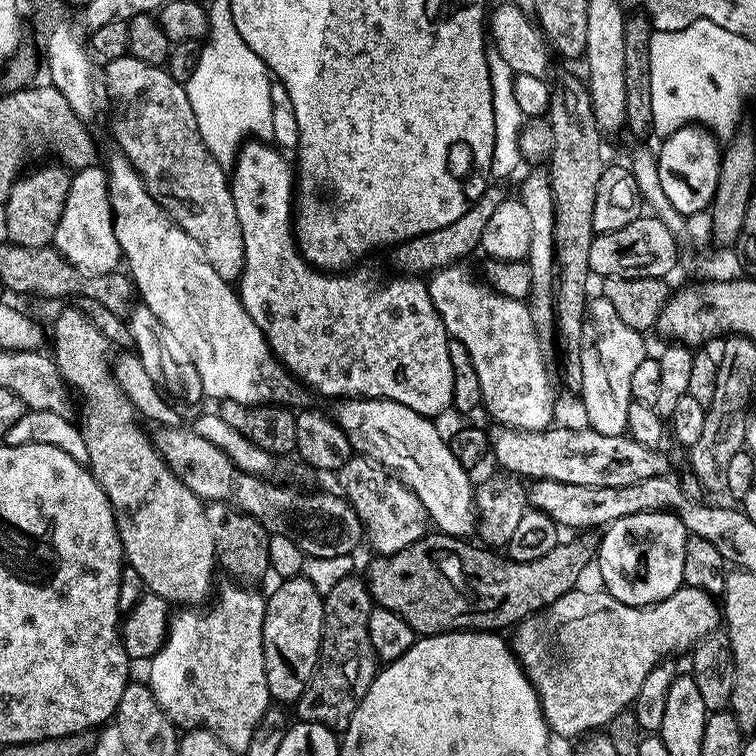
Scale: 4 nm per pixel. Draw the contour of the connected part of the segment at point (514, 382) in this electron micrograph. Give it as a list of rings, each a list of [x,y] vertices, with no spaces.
[[[464,266],[444,268],[431,273],[427,281],[428,293],[446,326],[449,337],[466,346],[474,370],[478,370],[478,384],[482,386],[482,408],[496,419],[497,425],[527,432],[542,432],[553,427],[556,396],[552,393],[552,380],[548,377],[548,364],[544,361],[542,337],[536,331],[531,307],[523,300],[506,298],[494,291],[483,279],[471,276]]]

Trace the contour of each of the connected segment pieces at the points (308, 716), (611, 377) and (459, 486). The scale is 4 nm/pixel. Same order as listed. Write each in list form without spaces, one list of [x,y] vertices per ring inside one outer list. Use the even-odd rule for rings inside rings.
[[[344,576],[332,584],[324,598],[324,637],[320,639],[316,675],[310,678],[306,690],[294,705],[305,724],[321,724],[333,730],[343,730],[354,718],[354,710],[370,690],[378,671],[376,652],[370,643],[369,618],[374,607],[367,583],[360,577]]]
[[[603,294],[589,299],[588,307],[584,309],[582,322],[582,386],[579,399],[584,399],[584,416],[587,427],[598,430],[598,434],[622,436],[628,431],[630,406],[633,399],[630,394],[630,378],[635,368],[644,360],[645,337],[641,333],[630,330],[626,322],[622,322],[614,310],[614,305]]]
[[[344,398],[339,401],[340,404],[336,408],[336,412],[334,411],[334,419],[342,426],[342,430],[346,434],[346,438],[350,442],[350,446],[352,447],[353,453],[359,454],[361,457],[367,457],[369,460],[375,462],[380,465],[382,468],[387,469],[389,472],[395,474],[399,477],[399,480],[402,481],[410,491],[412,491],[418,499],[421,500],[422,506],[425,507],[428,512],[428,519],[431,521],[433,525],[436,524],[441,533],[446,536],[459,536],[461,538],[471,537],[471,532],[475,533],[478,528],[478,513],[476,510],[476,497],[474,495],[474,483],[472,484],[472,480],[470,477],[469,469],[463,468],[462,465],[459,464],[458,458],[455,457],[455,454],[452,453],[452,448],[449,444],[449,441],[444,438],[443,434],[439,432],[438,429],[435,428],[433,421],[429,419],[427,416],[423,416],[422,414],[418,414],[414,410],[410,410],[410,406],[402,406],[398,402],[394,402],[393,400],[366,400],[363,398]]]

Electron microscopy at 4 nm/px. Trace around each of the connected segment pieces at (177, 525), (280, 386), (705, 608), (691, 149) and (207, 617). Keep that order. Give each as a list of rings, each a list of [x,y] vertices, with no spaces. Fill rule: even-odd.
[[[77,306],[62,309],[56,316],[52,332],[50,328],[50,346],[51,342],[51,351],[65,384],[69,389],[76,391],[77,388],[80,391],[78,427],[89,454],[86,467],[98,486],[102,486],[110,502],[118,526],[118,538],[124,547],[126,564],[138,570],[143,587],[149,593],[160,595],[173,605],[180,604],[176,606],[203,605],[203,600],[213,595],[212,579],[218,573],[214,534],[210,534],[204,513],[205,501],[196,496],[194,490],[190,490],[190,486],[186,486],[186,482],[174,474],[174,470],[170,470],[153,444],[151,435],[147,431],[144,433],[145,425],[138,419],[135,406],[116,384],[113,361],[108,361],[110,343],[102,331],[90,322],[90,318]]]
[[[115,154],[106,163],[106,171],[108,174],[108,197],[110,198],[110,206],[112,207],[112,221],[114,222],[114,230],[118,238],[118,246],[120,247],[120,255],[123,263],[126,265],[127,275],[132,277],[135,291],[142,299],[143,307],[149,308],[154,314],[154,318],[158,321],[161,329],[165,333],[172,335],[172,340],[178,347],[184,351],[183,355],[194,366],[194,370],[198,370],[198,378],[202,378],[202,386],[204,387],[205,397],[213,396],[216,402],[222,400],[233,400],[234,402],[242,402],[243,404],[283,404],[285,406],[300,406],[306,395],[306,389],[287,368],[281,364],[280,359],[272,352],[272,347],[268,345],[268,339],[262,334],[262,330],[250,318],[250,314],[246,314],[246,310],[240,301],[239,291],[229,281],[218,278],[218,274],[214,274],[214,270],[210,267],[210,262],[206,262],[204,257],[200,255],[200,249],[196,243],[190,238],[190,234],[186,234],[186,230],[182,230],[169,216],[166,209],[155,198],[148,193],[148,188],[144,185],[140,175],[136,173],[136,168],[127,157],[123,154]]]
[[[681,586],[677,592],[670,594],[670,598],[641,608],[626,606],[626,602],[618,602],[618,598],[603,590],[580,591],[570,591],[547,608],[527,616],[515,625],[513,632],[516,633],[510,636],[510,647],[528,680],[536,688],[540,709],[544,711],[544,720],[553,737],[580,736],[583,732],[588,734],[603,729],[616,714],[635,701],[642,682],[661,661],[667,661],[672,656],[671,652],[687,653],[695,648],[704,636],[719,629],[722,620],[715,597],[697,588]],[[560,655],[568,659],[568,668],[556,661]]]
[[[689,126],[679,128],[674,134],[663,137],[664,144],[655,153],[656,165],[658,166],[658,182],[662,182],[662,191],[674,210],[678,210],[685,218],[696,216],[699,212],[707,213],[712,206],[714,192],[718,190],[718,178],[720,177],[720,158],[722,155],[722,144],[717,137],[713,136],[706,128]]]
[[[248,586],[224,588],[215,597],[216,605],[203,610],[180,610],[168,621],[167,636],[164,644],[147,665],[146,683],[152,689],[158,706],[170,717],[173,724],[184,730],[208,728],[230,750],[244,753],[254,738],[258,722],[270,707],[270,697],[266,686],[266,666],[264,665],[264,625],[265,597],[251,592]]]

